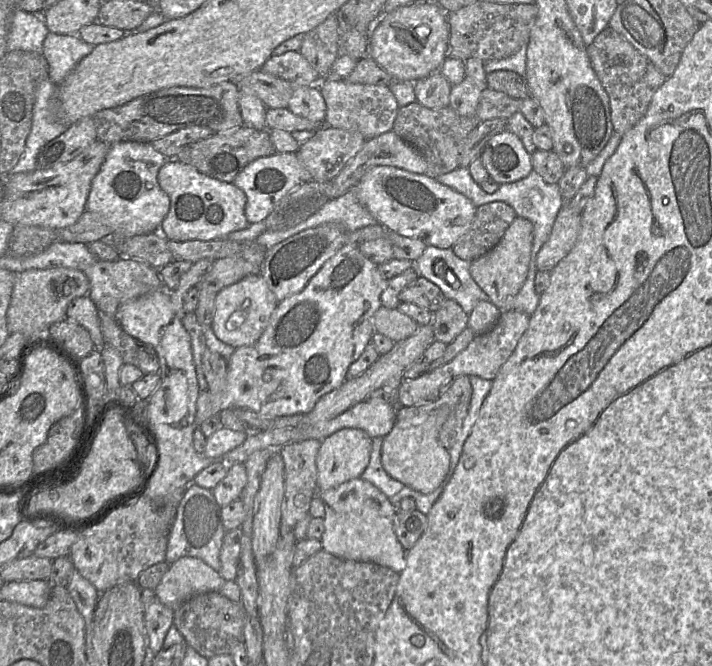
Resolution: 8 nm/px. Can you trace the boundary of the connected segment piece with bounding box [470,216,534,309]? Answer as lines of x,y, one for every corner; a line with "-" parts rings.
518,217
510,224
500,242
486,254
470,263
470,274
477,285
487,294
489,301
497,308
504,308
524,284
531,257
533,224

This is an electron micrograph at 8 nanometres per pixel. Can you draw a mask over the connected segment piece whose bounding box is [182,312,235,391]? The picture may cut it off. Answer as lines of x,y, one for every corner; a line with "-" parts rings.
195,312
186,313
182,323
191,337
193,361
200,391
208,390
208,383
203,372
202,354
205,348
221,355
228,361
235,348
221,342
214,334
211,326
202,326

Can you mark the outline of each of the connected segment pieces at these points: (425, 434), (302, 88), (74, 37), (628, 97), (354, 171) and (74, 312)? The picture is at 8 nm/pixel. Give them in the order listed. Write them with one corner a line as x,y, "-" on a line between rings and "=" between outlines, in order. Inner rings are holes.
444,405
431,411
427,418
395,422
381,446
382,466
391,478
423,494
435,491
442,484
449,470
450,454
440,444
438,435
449,414
450,407
=
318,84
293,86
293,94
288,109
293,114
306,118
313,123
324,124
326,104
=
49,32
43,45
43,55
48,62
50,80
61,85
67,75
95,45
86,43
78,34
55,34
=
607,26
587,47
591,66
609,97
613,131
624,136
645,116
665,77
659,69
614,29
=
391,130
365,140
362,148
346,163
340,173
333,180
326,182
325,193
331,200
344,195
349,190
353,190
366,171
376,166
393,166
416,174
427,172
427,163
424,157
=
88,295
73,299
66,312
67,318
83,326
90,334
96,350
101,351
105,346
99,310

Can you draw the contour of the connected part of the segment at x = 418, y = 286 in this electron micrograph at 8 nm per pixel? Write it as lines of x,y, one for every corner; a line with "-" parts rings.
419,276
398,294
398,299
400,302
413,303
434,313
446,298
438,286

